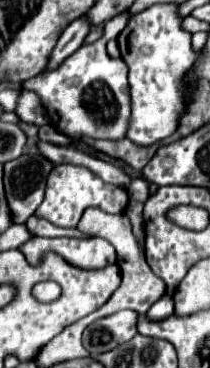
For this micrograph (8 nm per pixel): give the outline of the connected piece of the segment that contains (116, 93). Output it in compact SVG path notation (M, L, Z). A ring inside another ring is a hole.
M105 27L105 35L91 45L81 45L73 55L69 55L57 69L43 71L37 77L25 81L23 89L29 89L41 97L45 109L49 109L51 125L77 139L125 139L131 117L129 101L129 81L127 65L123 59L113 59L107 55L105 45L115 31ZM109 33L109 35L107 35Z

